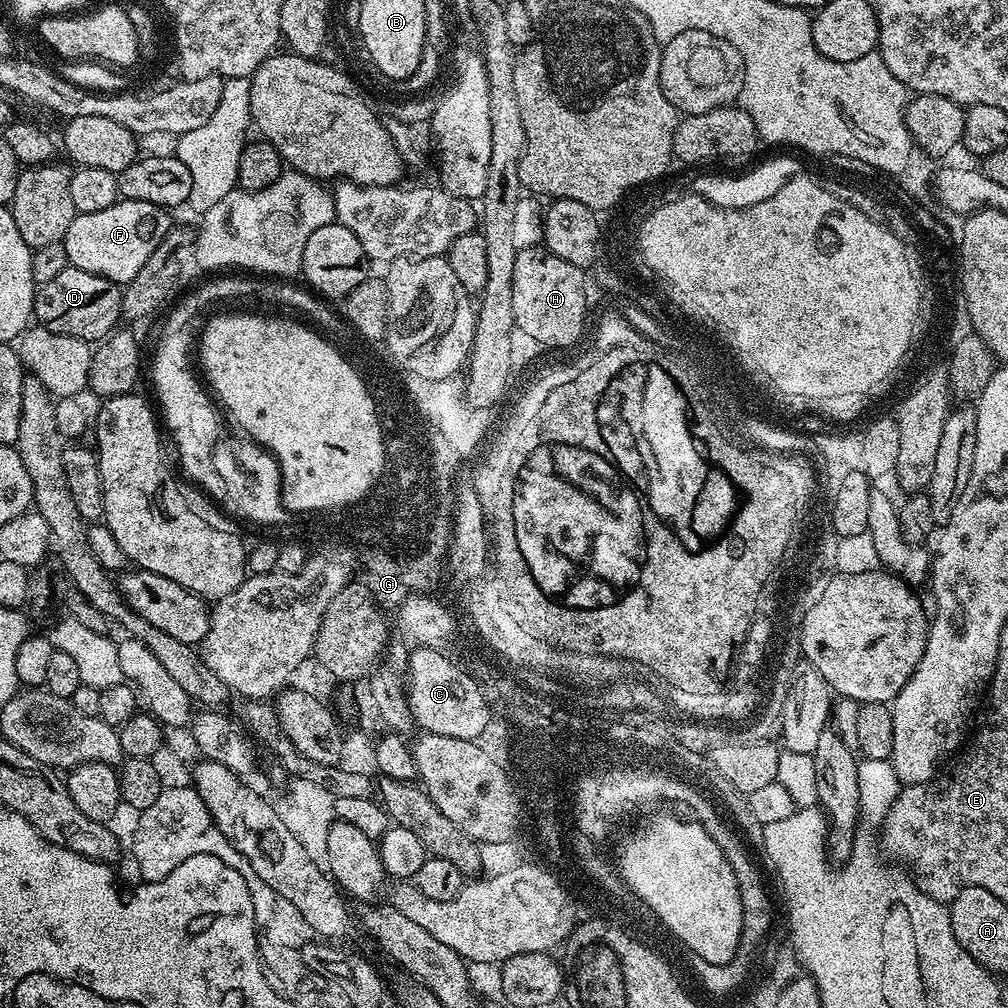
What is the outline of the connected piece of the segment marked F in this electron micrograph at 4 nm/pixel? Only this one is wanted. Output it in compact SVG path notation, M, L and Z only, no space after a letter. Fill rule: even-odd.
M119 199L114 206L94 214L77 214L63 238L63 246L71 267L81 268L111 280L113 284L127 286L146 266L162 241L173 231L169 209L150 202Z

